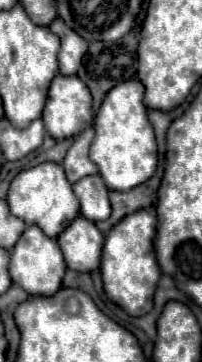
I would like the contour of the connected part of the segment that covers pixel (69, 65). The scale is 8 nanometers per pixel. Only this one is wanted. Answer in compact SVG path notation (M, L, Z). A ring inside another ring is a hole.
M61 17L53 19L49 29L61 39L61 51L59 51L59 73L61 75L75 75L81 59L87 51L87 41L81 39L71 27L65 27L65 21Z

